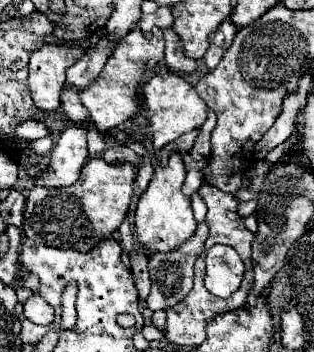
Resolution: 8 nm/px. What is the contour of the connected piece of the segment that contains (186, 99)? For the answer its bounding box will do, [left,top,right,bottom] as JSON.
[144,72,208,150]

